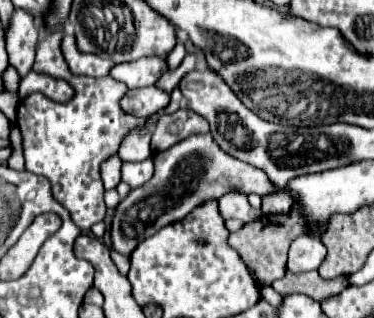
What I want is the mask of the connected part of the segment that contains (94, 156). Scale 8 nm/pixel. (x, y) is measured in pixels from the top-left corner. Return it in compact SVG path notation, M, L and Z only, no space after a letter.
M49 33L39 41L32 69L69 81L75 89L75 97L67 103L55 103L41 93L31 93L19 101L17 125L23 133L25 169L47 177L53 197L71 213L73 223L81 231L89 231L91 225L105 217L99 165L109 153L117 153L123 135L129 129L143 125L145 119L121 111L119 99L127 91L125 83L115 81L113 77L72 75L61 55L61 37L63 33Z

